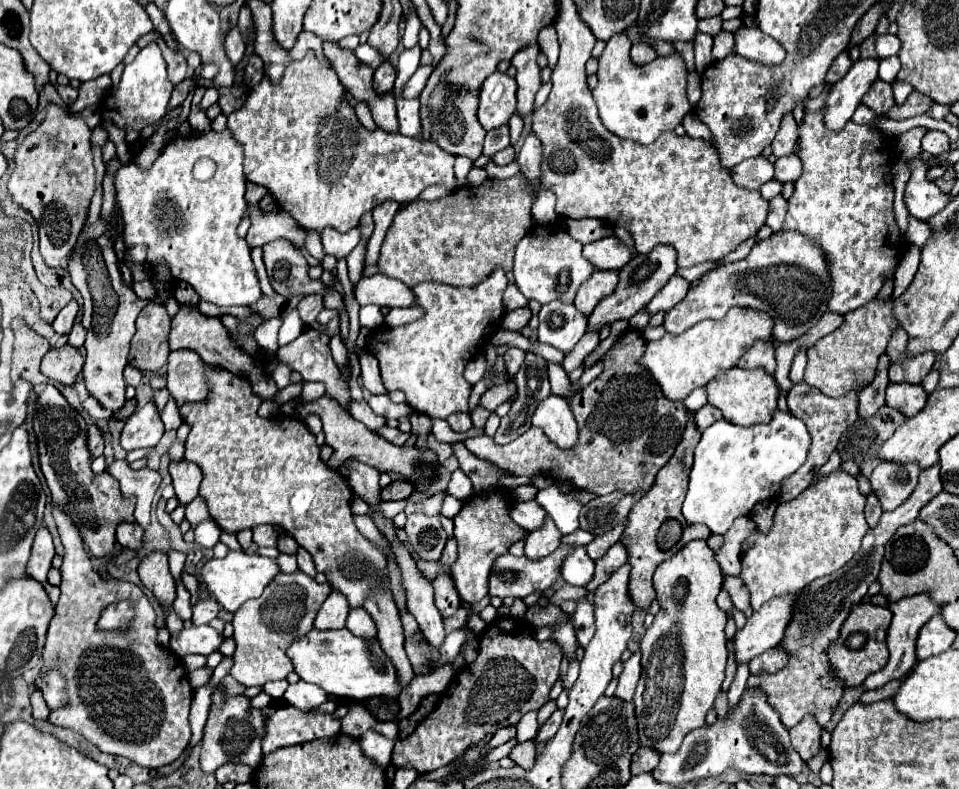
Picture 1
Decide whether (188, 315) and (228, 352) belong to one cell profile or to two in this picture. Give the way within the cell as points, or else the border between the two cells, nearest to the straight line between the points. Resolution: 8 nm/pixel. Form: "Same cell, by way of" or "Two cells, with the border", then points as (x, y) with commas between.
Same cell, by way of (204, 338)

